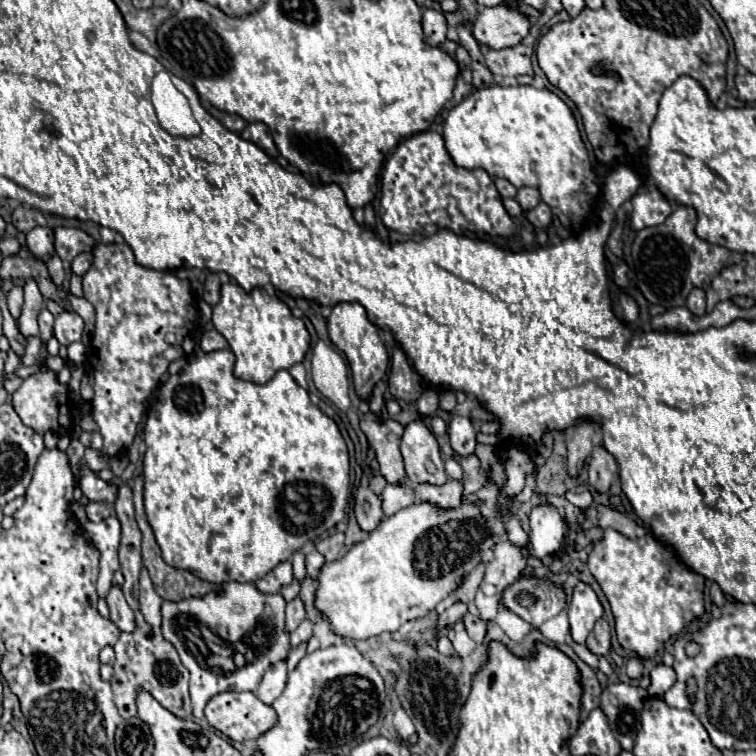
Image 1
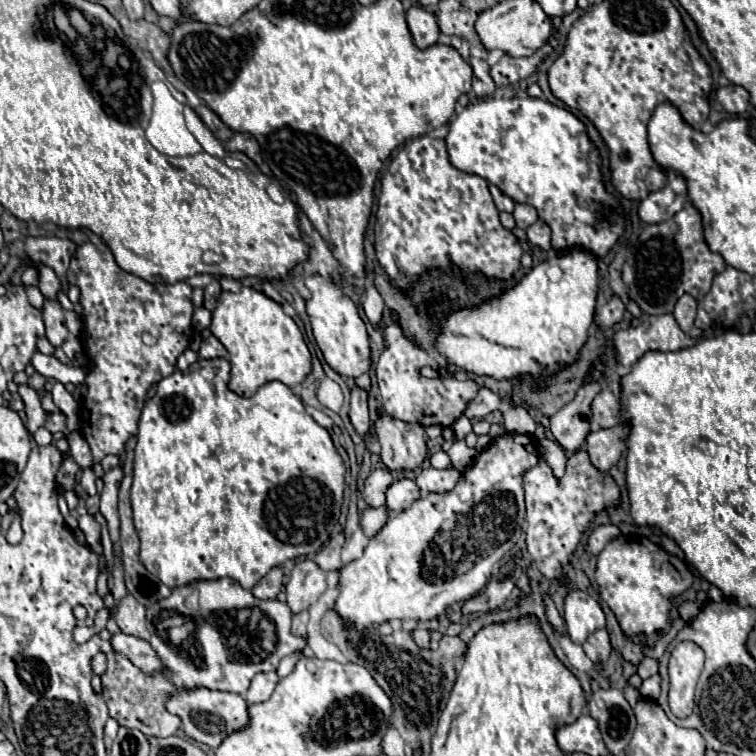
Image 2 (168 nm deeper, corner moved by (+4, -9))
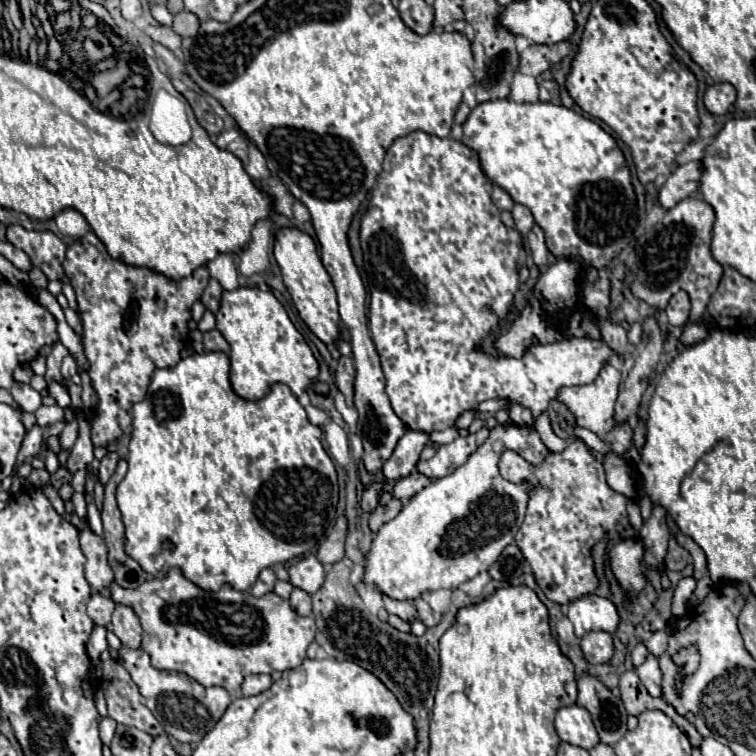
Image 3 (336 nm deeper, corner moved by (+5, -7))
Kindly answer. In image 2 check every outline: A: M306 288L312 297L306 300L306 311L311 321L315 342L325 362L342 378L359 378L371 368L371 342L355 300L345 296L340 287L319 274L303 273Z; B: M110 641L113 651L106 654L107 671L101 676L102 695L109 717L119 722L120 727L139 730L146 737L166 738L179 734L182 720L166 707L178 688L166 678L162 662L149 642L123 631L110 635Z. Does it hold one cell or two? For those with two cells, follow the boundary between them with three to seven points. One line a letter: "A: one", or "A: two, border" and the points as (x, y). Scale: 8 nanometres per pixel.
A: one
B: two, border (113, 651), (118, 651), (147, 673), (153, 670), (163, 671)

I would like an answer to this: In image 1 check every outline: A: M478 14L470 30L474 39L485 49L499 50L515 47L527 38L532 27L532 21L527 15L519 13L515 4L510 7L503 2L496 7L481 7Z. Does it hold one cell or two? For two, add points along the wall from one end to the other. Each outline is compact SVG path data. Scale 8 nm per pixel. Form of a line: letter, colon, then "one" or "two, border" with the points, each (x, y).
A: one

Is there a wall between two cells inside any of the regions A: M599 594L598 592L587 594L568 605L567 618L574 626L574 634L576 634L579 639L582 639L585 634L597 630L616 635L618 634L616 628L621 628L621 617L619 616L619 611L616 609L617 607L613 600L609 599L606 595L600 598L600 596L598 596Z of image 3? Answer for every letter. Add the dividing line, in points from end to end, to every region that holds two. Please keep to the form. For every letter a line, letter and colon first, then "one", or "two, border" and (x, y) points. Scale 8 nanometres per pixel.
A: one

